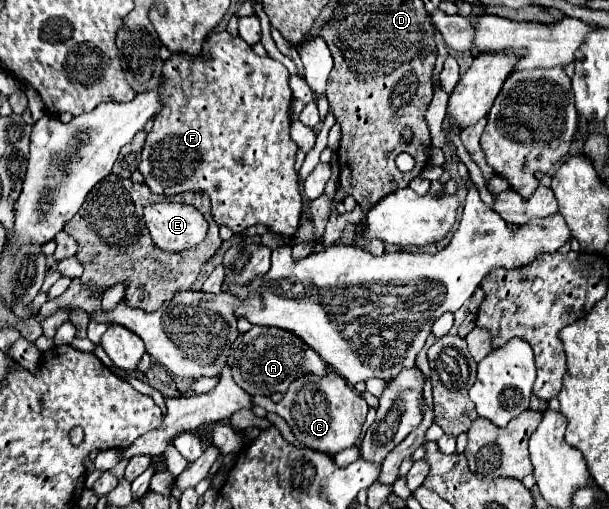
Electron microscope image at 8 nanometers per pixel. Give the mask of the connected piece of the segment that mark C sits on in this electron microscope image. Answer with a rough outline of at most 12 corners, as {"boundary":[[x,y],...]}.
{"boundary":[[334,370],[260,406],[330,456],[360,440],[368,404]]}

